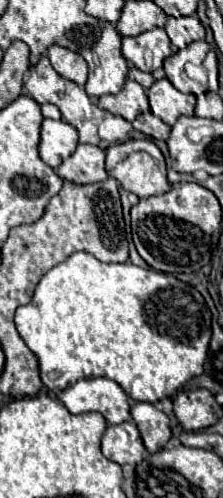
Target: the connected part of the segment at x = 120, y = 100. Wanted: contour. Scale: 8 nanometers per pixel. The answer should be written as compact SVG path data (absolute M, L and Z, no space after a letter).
M126 79L122 91L118 95L104 95L98 99L98 105L114 115L124 117L126 121L134 121L136 115L150 111L146 91L132 79Z

